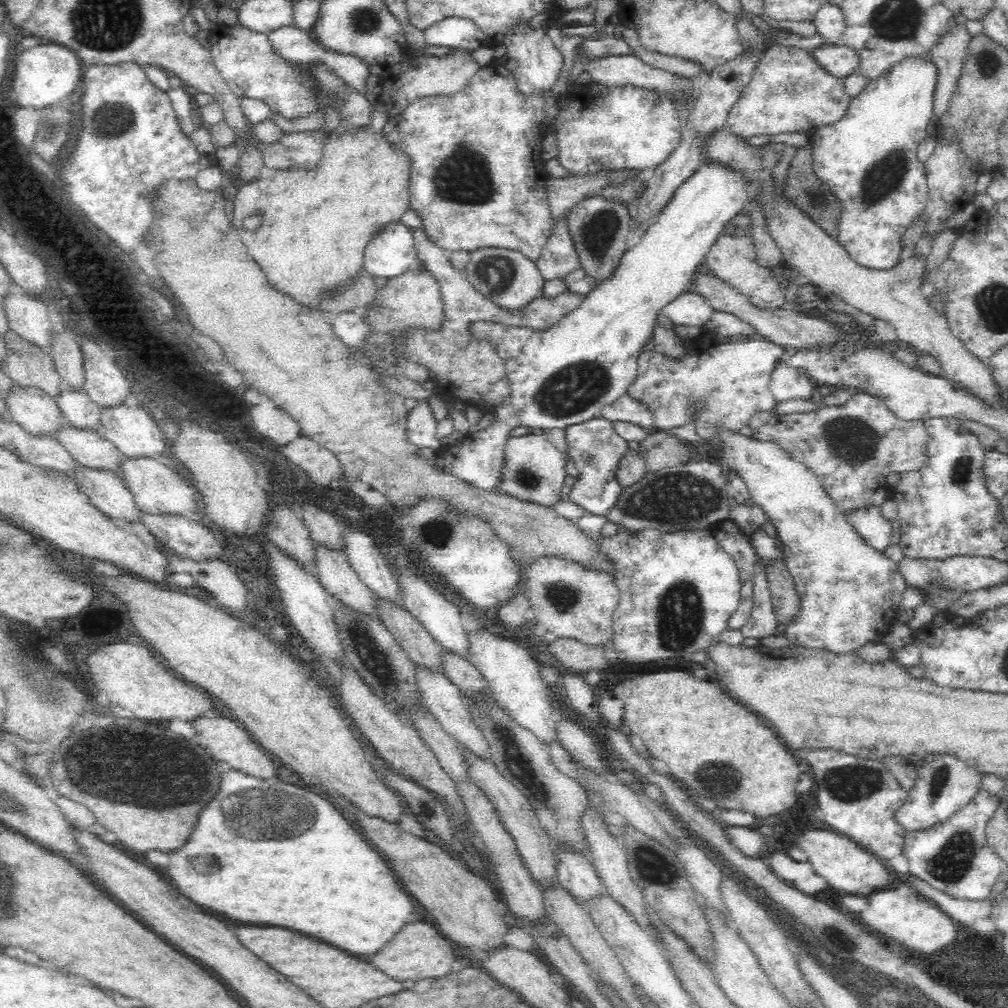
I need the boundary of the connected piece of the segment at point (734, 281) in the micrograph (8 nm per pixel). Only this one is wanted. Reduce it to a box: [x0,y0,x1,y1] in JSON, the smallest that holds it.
[708,212,786,310]

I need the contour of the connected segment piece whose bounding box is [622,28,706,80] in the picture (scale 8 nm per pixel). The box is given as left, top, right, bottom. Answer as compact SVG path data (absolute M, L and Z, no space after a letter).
M624 28L622 30L622 38L628 40L632 46L638 46L640 48L640 58L658 68L658 70L666 70L678 78L688 78L688 80L694 80L696 76L702 76L706 72L706 66L704 62L700 60L694 60L694 58L684 58L684 56L672 56L672 54L658 54L658 52L648 52L640 46L638 42L638 34L634 28Z

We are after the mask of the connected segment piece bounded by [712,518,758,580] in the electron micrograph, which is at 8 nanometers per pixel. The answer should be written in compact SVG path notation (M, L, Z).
M728 518L712 528L722 548L736 560L742 580L754 580L754 568L758 564L758 554L752 546L752 538L740 532L740 528Z

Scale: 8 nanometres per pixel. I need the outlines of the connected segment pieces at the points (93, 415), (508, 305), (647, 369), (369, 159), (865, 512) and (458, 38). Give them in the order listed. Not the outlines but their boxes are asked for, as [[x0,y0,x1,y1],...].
[[56,378,100,428],[464,246,546,316],[628,336,786,448],[232,124,414,306],[846,506,894,552],[424,16,490,50]]

